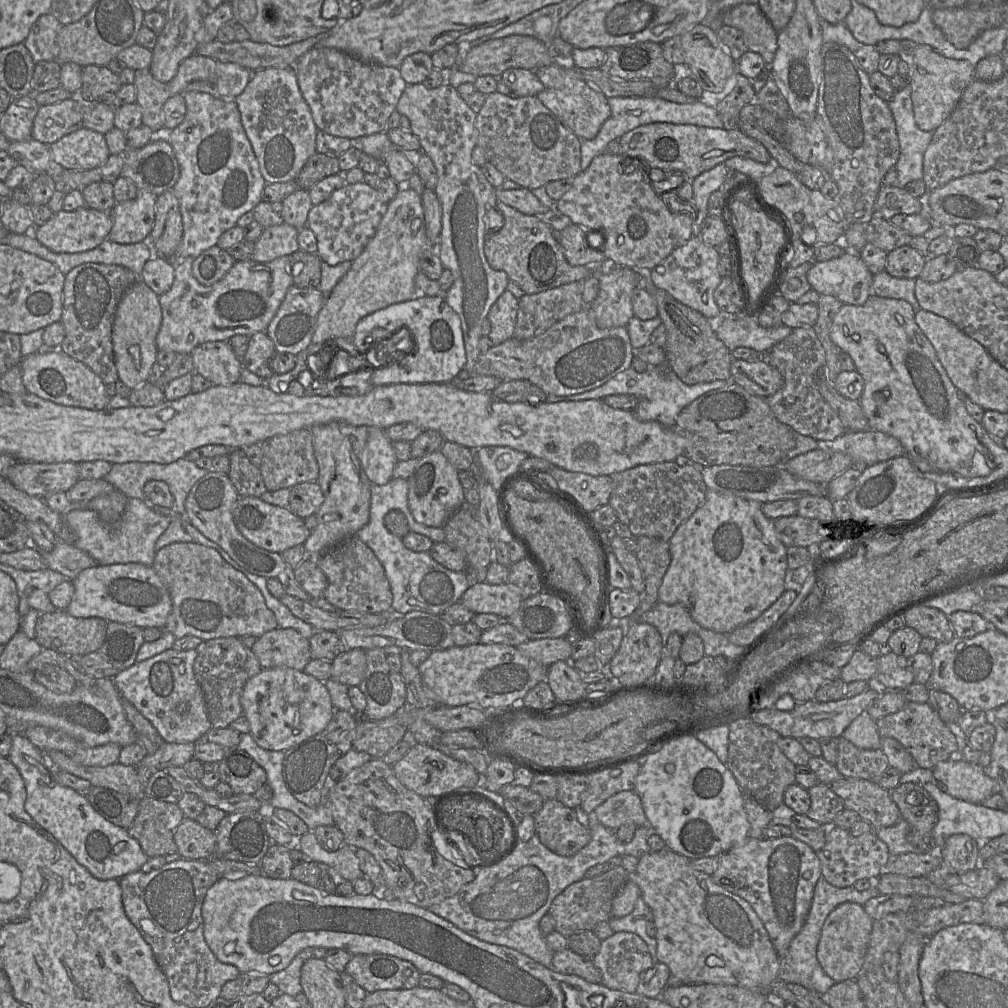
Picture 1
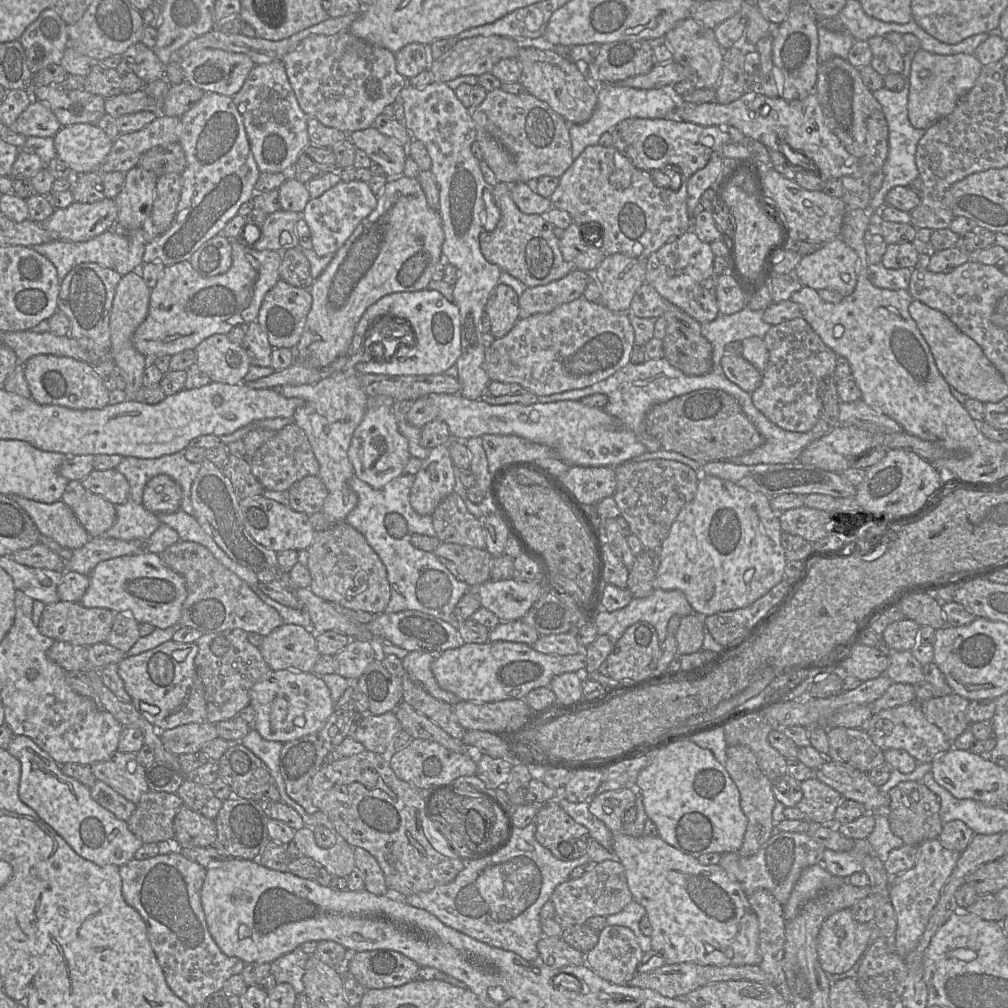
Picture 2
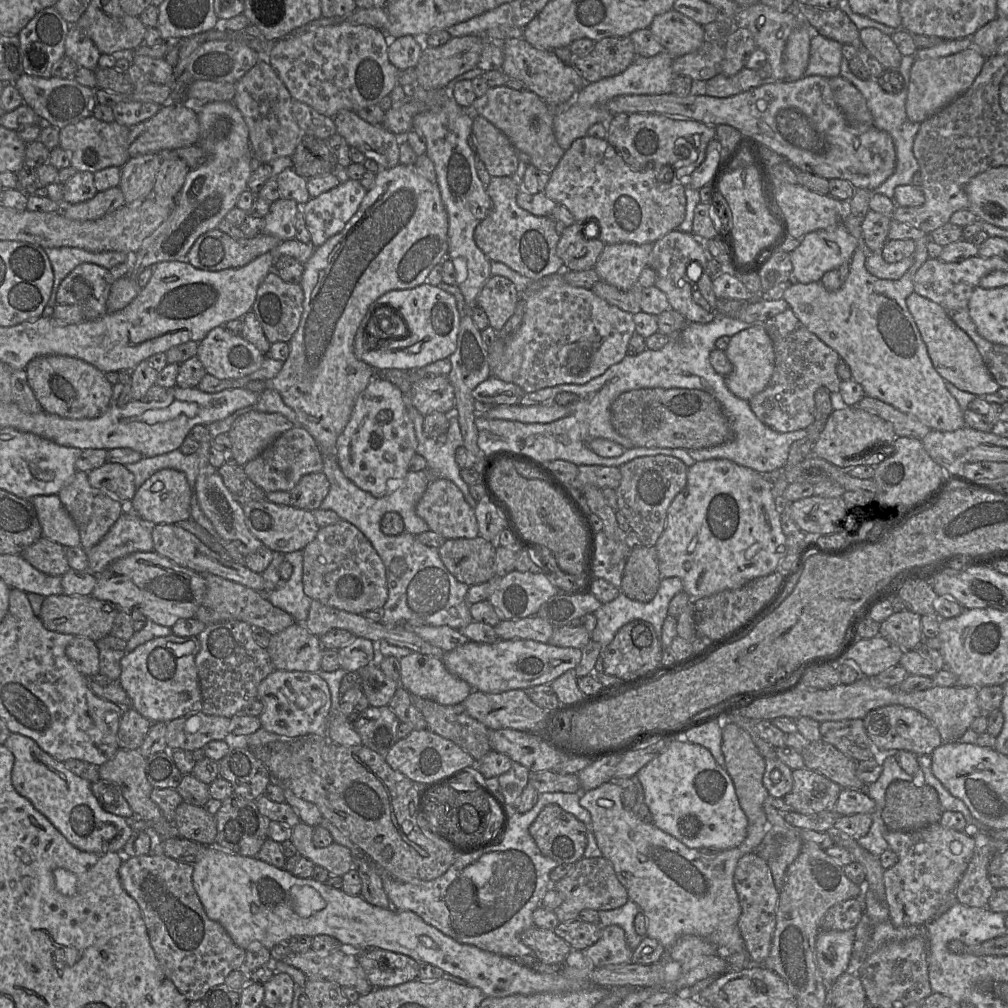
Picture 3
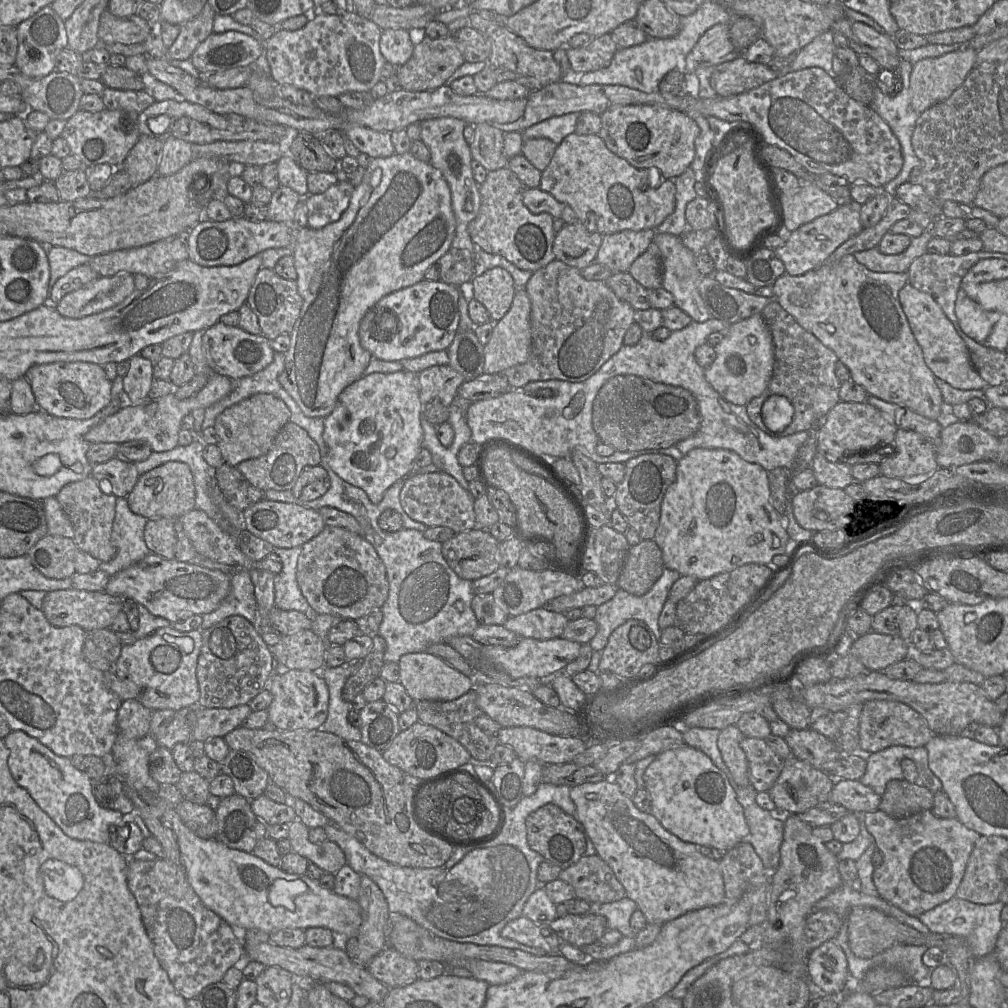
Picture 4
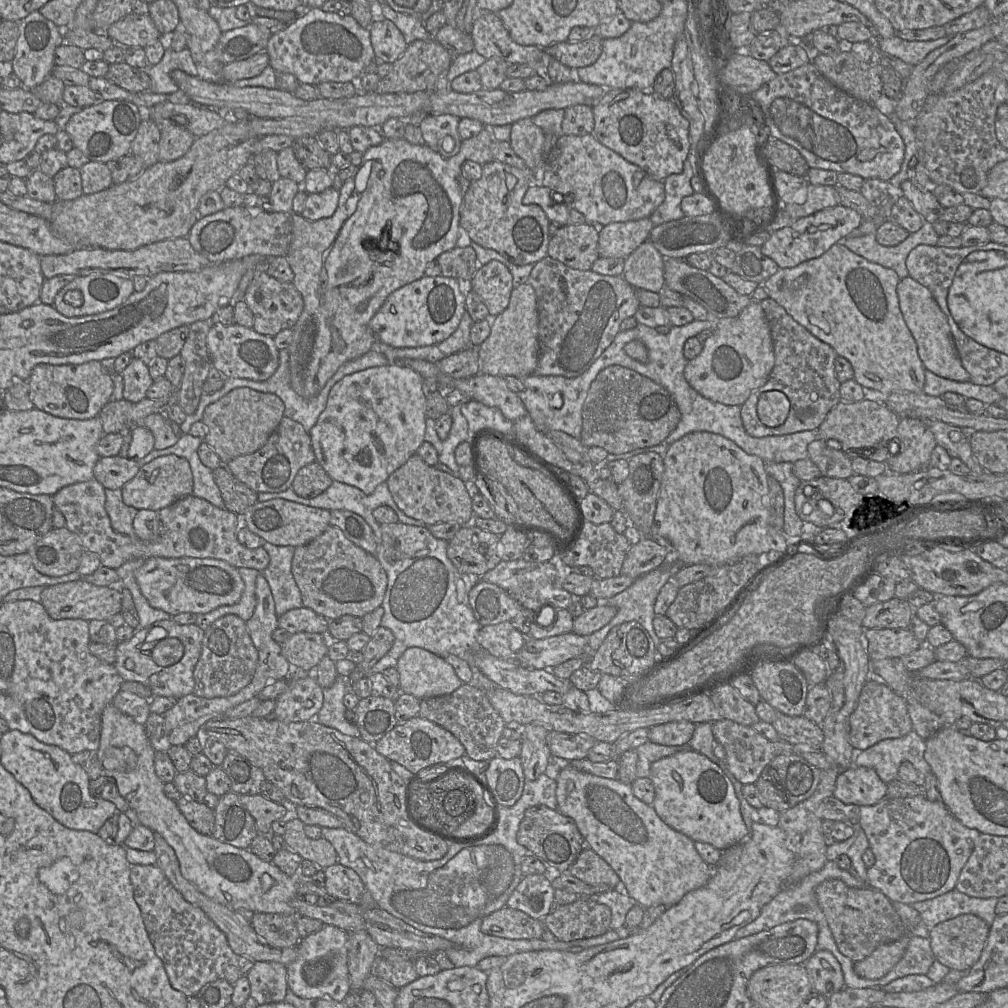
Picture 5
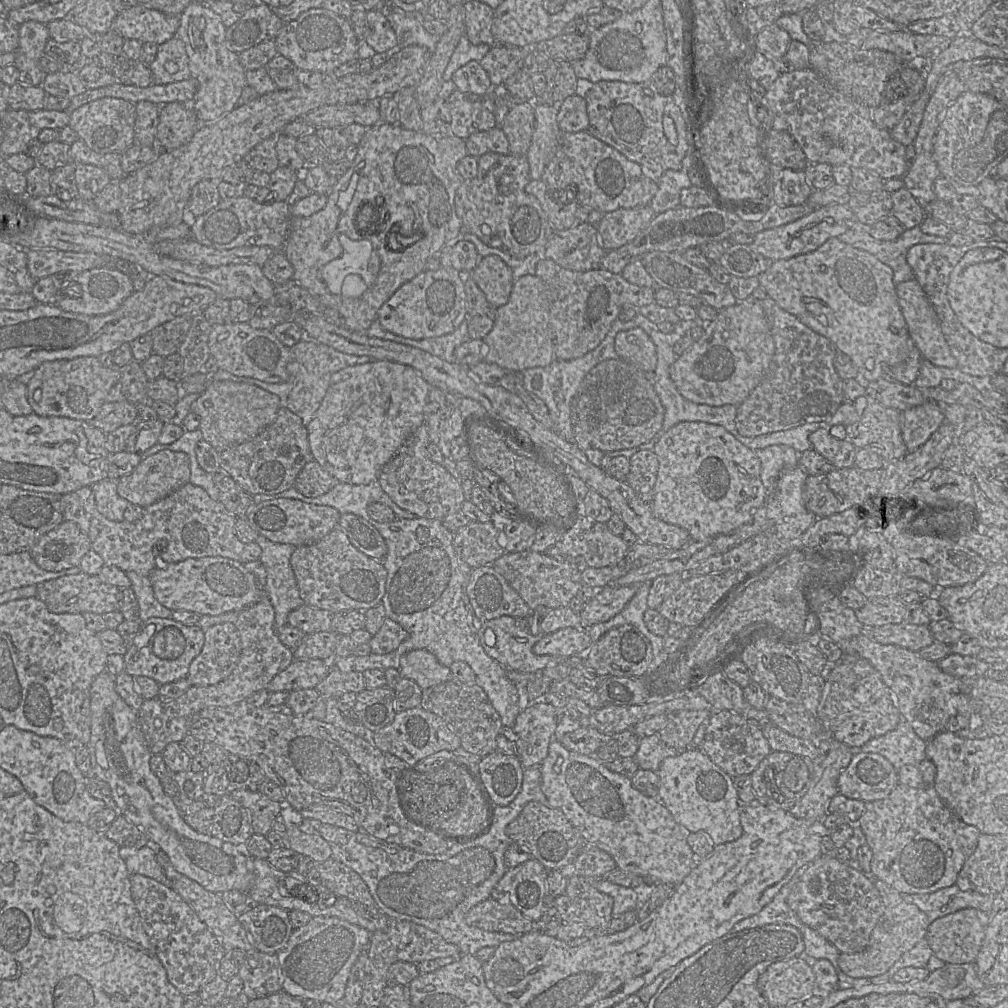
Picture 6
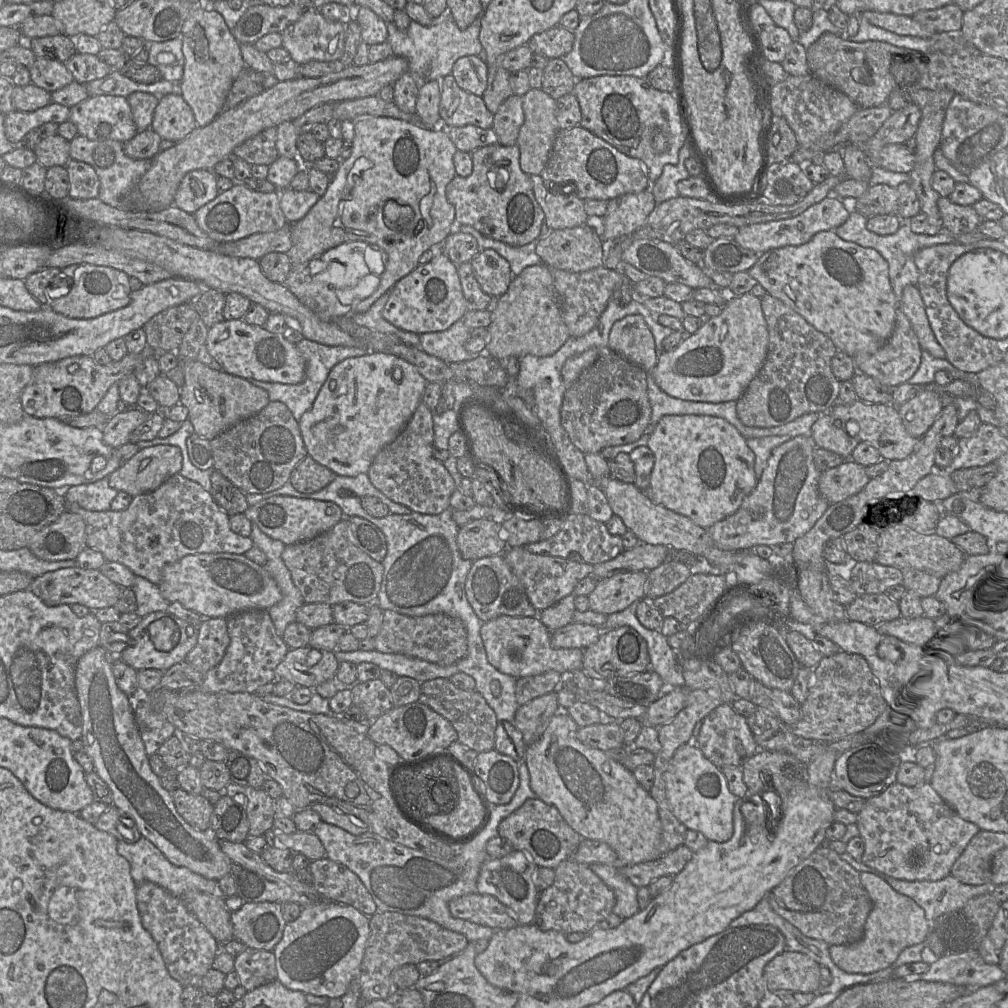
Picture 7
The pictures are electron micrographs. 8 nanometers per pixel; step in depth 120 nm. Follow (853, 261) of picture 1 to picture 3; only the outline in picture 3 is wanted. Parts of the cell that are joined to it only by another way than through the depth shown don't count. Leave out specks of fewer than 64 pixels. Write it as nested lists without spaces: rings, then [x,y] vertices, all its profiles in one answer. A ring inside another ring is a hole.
[[[843,224],[810,232],[801,239],[800,245],[789,253],[793,265],[791,279],[802,284],[819,282],[828,271],[850,263],[857,247],[858,240],[847,231]]]

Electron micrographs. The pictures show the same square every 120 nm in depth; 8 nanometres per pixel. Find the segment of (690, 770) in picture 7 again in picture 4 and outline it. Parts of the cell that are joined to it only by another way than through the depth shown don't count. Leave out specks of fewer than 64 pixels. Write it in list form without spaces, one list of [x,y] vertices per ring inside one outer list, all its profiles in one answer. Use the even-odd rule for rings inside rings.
[[[686,744],[666,749],[649,764],[643,779],[644,787],[650,795],[651,814],[682,841],[716,848],[724,853],[748,839],[749,826],[734,789],[726,775],[702,751]]]

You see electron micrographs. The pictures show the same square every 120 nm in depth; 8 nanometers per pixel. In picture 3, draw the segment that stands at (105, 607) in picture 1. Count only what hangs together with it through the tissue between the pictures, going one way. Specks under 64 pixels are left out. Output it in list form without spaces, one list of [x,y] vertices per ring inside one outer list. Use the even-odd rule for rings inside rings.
[[[136,552],[110,563],[96,575],[91,595],[114,603],[119,609],[138,610],[153,622],[172,627],[177,621],[194,618],[206,591],[202,574],[182,567],[169,558],[152,552]]]

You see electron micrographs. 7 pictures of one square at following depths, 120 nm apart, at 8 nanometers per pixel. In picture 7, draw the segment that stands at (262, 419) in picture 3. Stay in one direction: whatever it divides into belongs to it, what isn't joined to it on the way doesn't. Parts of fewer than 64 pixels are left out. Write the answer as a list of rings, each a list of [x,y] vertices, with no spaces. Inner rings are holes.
[[[179,358],[178,366],[184,374],[180,404],[187,408],[188,419],[195,433],[209,441],[239,421],[257,414],[270,402],[267,391],[253,385],[248,379],[215,370],[198,359]]]

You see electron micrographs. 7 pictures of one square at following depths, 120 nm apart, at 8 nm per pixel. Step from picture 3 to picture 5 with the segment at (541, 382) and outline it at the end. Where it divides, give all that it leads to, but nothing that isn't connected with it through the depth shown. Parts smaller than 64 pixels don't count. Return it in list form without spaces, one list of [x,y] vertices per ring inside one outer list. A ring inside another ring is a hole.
[[[548,255],[534,264],[527,282],[535,291],[538,308],[539,358],[532,375],[582,375],[613,342],[620,323],[640,307],[635,288],[622,275],[573,269]]]

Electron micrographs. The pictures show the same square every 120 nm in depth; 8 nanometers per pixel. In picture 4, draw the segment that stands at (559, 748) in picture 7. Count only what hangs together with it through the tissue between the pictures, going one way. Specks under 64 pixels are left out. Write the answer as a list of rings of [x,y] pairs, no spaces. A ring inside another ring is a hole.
[[[612,777],[570,787],[570,797],[576,808],[575,819],[583,825],[596,854],[612,869],[624,887],[626,897],[637,904],[647,923],[662,926],[690,911],[725,902],[725,887],[719,861],[702,855],[695,844],[682,841],[666,830],[651,813],[640,811],[632,799],[621,792]]]

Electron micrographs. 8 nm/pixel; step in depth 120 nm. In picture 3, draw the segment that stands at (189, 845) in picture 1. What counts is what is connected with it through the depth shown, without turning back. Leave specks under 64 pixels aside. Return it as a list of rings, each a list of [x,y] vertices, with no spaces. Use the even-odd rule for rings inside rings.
[[[182,801],[175,811],[177,837],[193,840],[201,845],[216,846],[216,819],[203,806]]]

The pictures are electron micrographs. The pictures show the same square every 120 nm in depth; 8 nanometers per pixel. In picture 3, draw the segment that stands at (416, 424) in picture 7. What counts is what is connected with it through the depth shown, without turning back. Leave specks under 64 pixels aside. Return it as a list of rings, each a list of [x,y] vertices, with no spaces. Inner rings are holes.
[[[435,478],[428,484],[416,506],[416,514],[427,523],[431,531],[447,540],[471,539],[479,535],[474,509],[467,503],[460,489],[448,479]]]

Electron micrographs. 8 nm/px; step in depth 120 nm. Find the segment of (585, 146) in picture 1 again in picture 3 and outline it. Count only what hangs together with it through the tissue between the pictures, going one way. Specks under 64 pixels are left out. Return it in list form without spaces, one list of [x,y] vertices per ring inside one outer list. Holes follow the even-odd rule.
[[[663,51],[652,57],[637,56],[632,64],[621,74],[587,83],[566,108],[552,108],[555,111],[553,129],[558,145],[567,150],[578,138],[587,136],[588,129],[596,123],[607,123],[611,117],[606,104],[622,95],[660,95],[670,92],[675,74],[672,65],[675,58]]]

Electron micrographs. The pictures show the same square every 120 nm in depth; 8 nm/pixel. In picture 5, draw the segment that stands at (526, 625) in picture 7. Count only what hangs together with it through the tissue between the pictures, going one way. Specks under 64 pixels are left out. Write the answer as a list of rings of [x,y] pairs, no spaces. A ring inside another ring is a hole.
[[[510,621],[481,626],[477,641],[489,654],[507,661],[516,661],[516,652],[510,647],[510,633],[515,627]]]

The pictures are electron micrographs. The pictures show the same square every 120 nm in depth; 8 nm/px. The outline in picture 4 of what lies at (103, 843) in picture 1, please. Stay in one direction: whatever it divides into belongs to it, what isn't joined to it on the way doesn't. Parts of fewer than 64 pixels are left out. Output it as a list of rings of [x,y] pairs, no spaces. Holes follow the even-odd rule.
[[[11,731],[3,741],[9,751],[7,763],[15,782],[67,836],[109,844],[110,827],[124,825],[124,815],[106,807],[96,798],[93,781],[72,765],[70,757],[55,754],[23,731]]]

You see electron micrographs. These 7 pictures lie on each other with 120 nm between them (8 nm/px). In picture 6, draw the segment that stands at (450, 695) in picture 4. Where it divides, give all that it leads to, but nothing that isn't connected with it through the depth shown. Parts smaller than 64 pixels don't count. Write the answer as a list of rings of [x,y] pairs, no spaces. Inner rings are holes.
[[[412,650],[400,658],[401,677],[414,681],[422,690],[452,678],[449,667],[442,665],[427,650]]]

